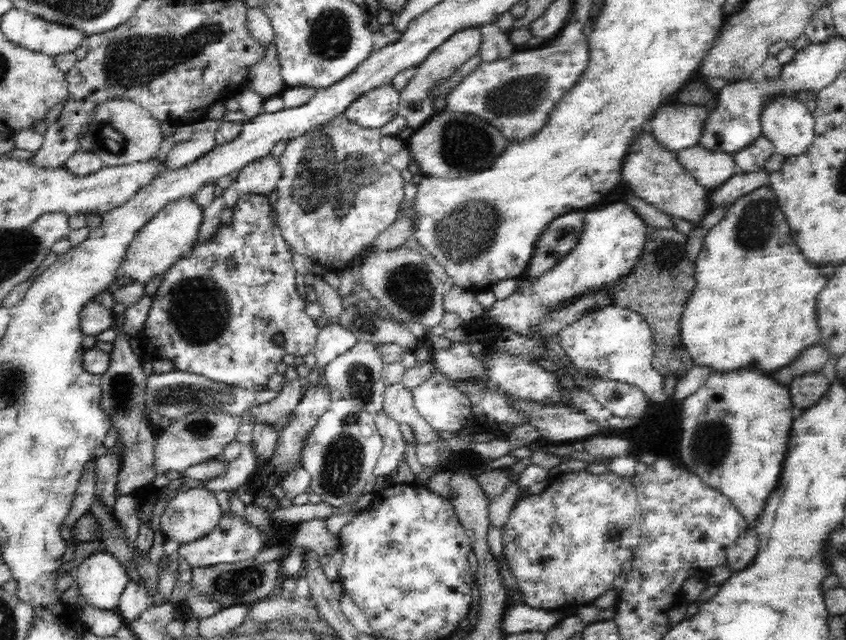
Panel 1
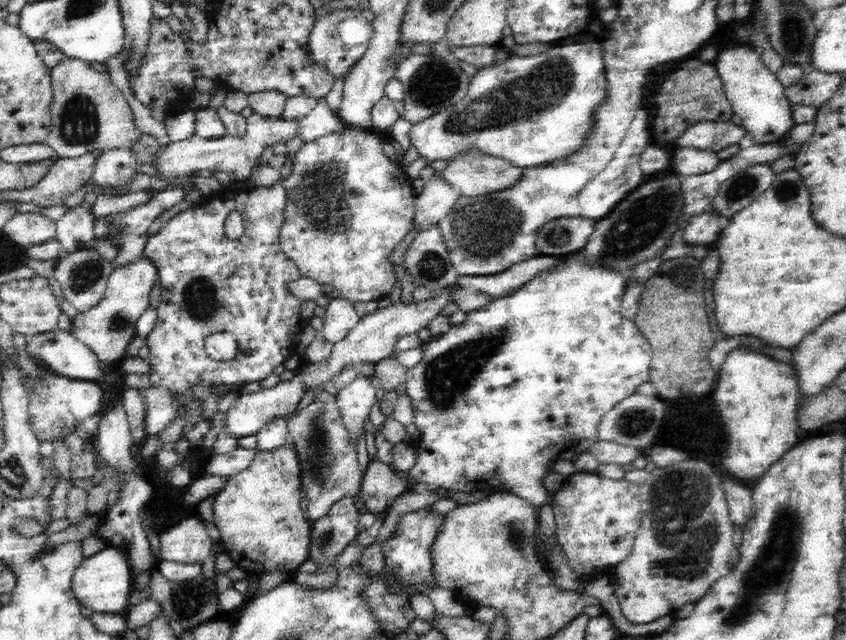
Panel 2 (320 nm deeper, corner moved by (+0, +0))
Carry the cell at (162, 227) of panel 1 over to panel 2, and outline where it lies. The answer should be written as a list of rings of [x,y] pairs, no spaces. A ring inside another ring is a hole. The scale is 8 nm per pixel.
[[[142,256],[126,267],[115,266],[108,276],[106,292],[102,300],[88,312],[78,313],[68,330],[98,357],[102,368],[119,368],[128,356],[127,348],[136,336],[138,318],[149,308],[150,290],[157,283],[157,265]]]

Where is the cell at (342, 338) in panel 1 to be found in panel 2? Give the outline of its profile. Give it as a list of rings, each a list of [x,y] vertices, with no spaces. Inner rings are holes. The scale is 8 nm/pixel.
[[[331,297],[325,309],[324,327],[320,333],[326,342],[332,344],[341,341],[361,320],[352,303],[342,297]]]

